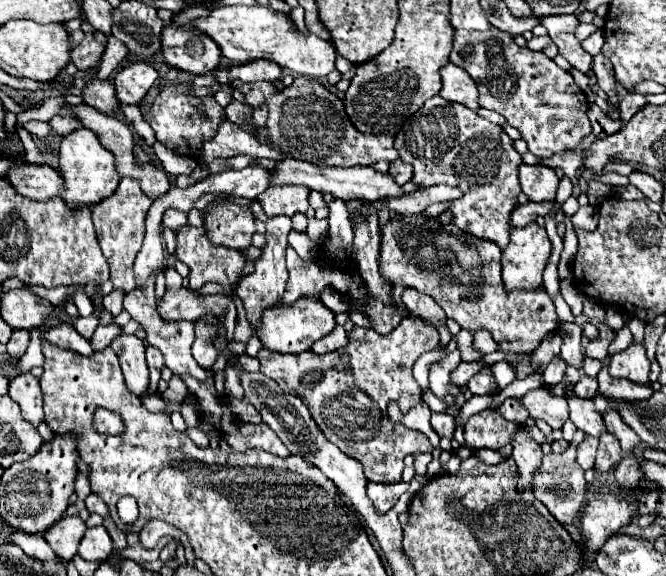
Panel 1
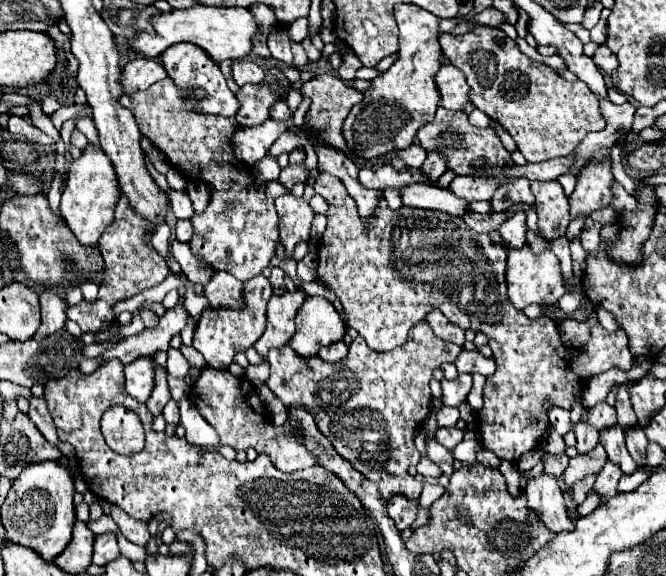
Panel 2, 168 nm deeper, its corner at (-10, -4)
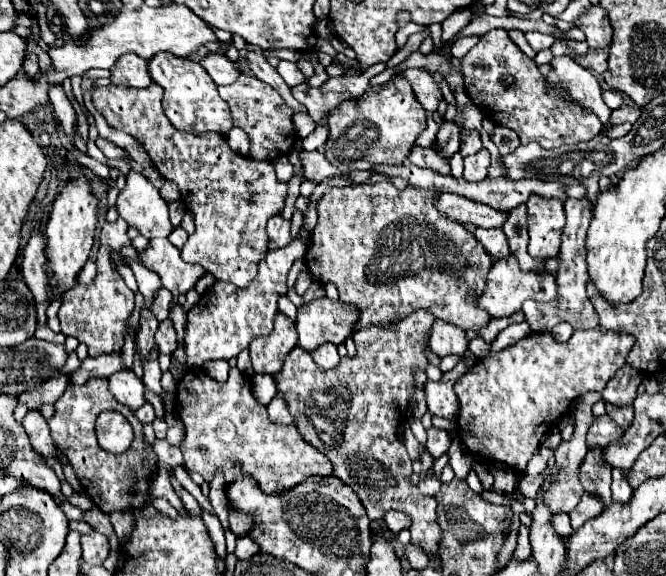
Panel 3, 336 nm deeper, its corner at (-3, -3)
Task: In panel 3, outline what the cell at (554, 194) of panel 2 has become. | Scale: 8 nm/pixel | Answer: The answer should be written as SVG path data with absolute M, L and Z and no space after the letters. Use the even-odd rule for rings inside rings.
M531 195L527 201L527 229L529 229L529 253L533 257L553 257L559 253L561 231L565 223L563 203L551 197Z

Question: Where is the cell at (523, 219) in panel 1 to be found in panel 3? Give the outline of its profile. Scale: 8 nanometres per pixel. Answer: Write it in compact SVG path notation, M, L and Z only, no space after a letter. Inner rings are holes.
M493 227L493 229L477 229L475 237L479 239L479 243L483 243L487 253L491 253L493 261L503 259L503 257L507 257L511 253L503 229L497 229L497 227Z

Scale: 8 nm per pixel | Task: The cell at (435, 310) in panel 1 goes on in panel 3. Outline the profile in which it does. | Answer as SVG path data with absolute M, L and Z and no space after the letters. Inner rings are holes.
M435 319L431 329L431 351L437 357L445 357L445 355L463 355L465 349L467 349L465 331L451 323L445 323L443 319Z

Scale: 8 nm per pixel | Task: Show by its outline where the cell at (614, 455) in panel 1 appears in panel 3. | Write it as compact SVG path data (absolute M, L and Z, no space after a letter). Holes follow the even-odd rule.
M585 493L585 495L581 497L579 505L569 513L573 529L579 529L587 519L593 519L595 515L599 515L599 511L603 511L603 501L599 499L599 495L595 495L595 493Z

